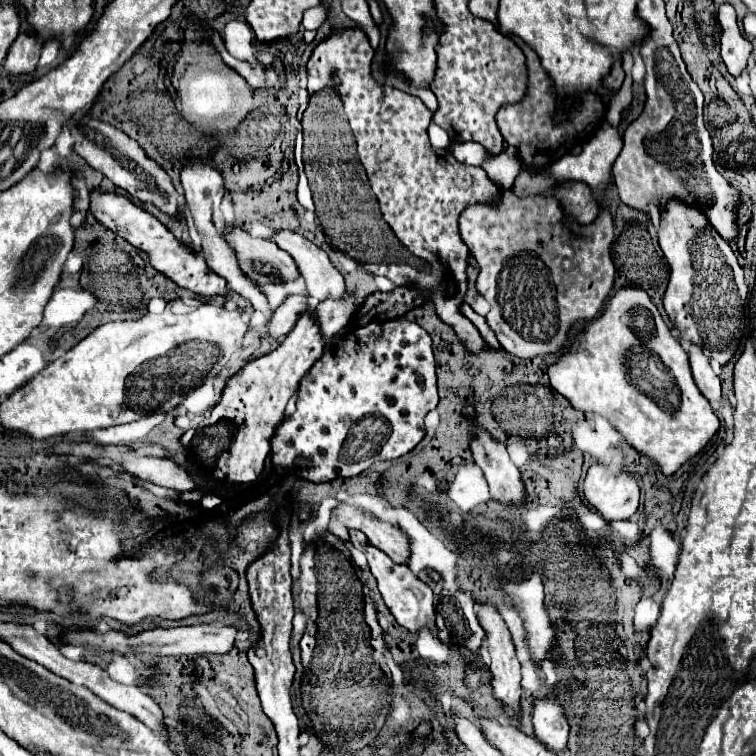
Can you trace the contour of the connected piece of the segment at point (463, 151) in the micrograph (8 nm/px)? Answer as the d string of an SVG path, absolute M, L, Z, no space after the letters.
M466 142L466 144L454 144L452 146L452 154L458 162L462 164L470 164L470 166L482 166L482 162L486 160L488 152L484 150L484 146L478 146L474 142Z

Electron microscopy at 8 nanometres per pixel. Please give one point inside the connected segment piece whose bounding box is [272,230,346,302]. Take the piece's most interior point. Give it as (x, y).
(323, 281)

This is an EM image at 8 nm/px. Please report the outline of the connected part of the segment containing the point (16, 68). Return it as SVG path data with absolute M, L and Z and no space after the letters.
M22 30L12 42L8 56L4 60L4 70L8 74L32 74L40 60L44 40L28 30Z

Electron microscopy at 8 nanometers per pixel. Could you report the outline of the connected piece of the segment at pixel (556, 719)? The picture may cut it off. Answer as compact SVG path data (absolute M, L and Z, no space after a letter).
M556 698L538 700L534 706L534 736L552 750L564 750L568 740L568 716Z

